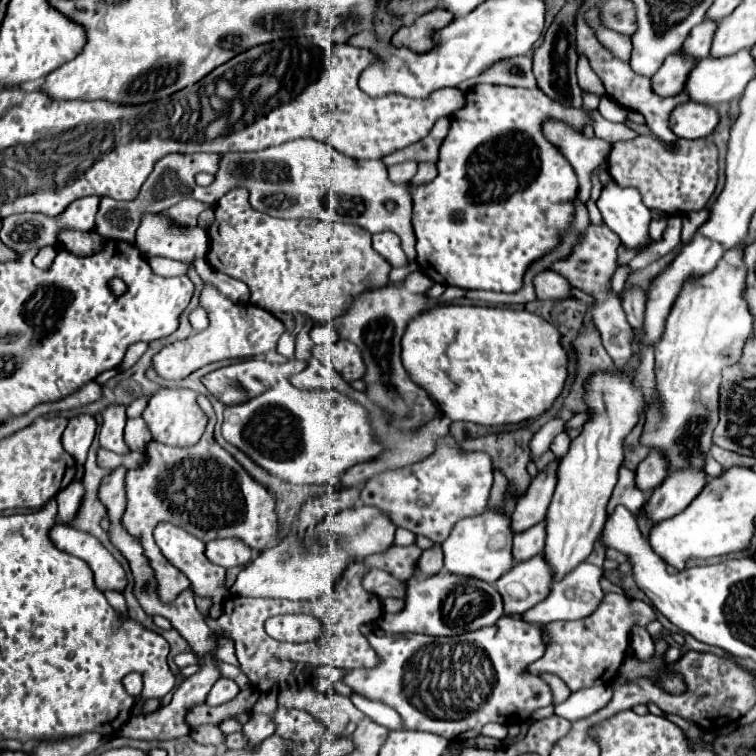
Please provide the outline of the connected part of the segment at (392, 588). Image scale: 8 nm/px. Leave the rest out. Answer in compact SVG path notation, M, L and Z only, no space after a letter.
M375 569L373 573L369 571L369 573L365 575L363 587L365 587L369 593L381 597L381 599L387 599L387 597L405 599L405 595L407 595L403 581L397 581L395 577L391 577L391 575L385 573L385 571L379 571L379 569Z

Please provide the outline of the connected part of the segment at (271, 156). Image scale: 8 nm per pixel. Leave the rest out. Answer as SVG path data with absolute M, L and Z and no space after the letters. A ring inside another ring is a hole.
M295 139L277 147L269 147L263 151L253 153L225 153L221 161L221 169L215 177L215 183L209 187L199 187L199 191L193 191L193 199L209 205L201 215L211 215L211 207L233 187L243 185L249 191L249 201L253 209L267 213L271 217L281 219L321 219L321 221L341 221L341 223L357 223L359 227L367 229L369 233L381 233L381 231L393 231L401 237L403 251L407 253L407 259L415 259L415 233L411 227L411 207L413 201L409 197L409 183L407 185L395 185L387 177L387 167L383 161L357 161L351 157L341 155L331 145L325 145L315 139ZM387 203L393 203L393 211L387 209Z

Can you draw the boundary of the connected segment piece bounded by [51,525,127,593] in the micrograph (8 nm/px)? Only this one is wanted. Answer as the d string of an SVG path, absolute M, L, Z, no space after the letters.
M55 525L51 531L51 539L61 551L89 563L89 567L95 573L97 589L119 591L119 593L125 591L127 575L121 563L99 543L97 537L73 527Z

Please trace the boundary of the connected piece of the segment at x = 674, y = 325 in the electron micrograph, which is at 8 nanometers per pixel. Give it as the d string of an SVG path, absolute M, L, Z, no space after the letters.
M743 245L729 249L725 257L717 263L717 267L701 277L693 277L693 281L685 281L669 317L667 327L655 345L655 375L657 375L657 391L661 393L661 407L651 407L647 411L647 419L643 425L641 443L647 447L657 447L665 451L669 457L671 469L677 467L695 467L703 469L703 459L711 449L711 435L719 421L717 393L721 383L721 371L729 365L739 363L741 347L753 331L753 315L749 313L749 305L743 297L745 293L745 261L743 261Z

